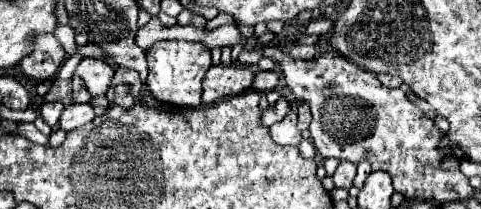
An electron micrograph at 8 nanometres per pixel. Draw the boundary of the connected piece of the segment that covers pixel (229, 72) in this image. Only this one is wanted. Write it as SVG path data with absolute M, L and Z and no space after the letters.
M212 66L204 78L202 104L212 104L226 96L244 94L254 82L254 72L250 68L238 66Z

